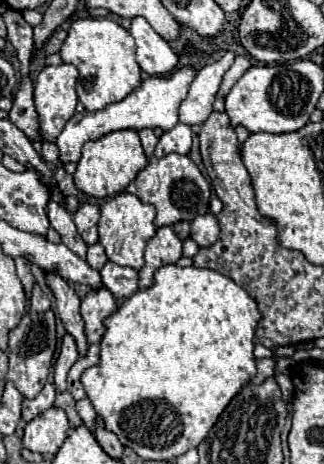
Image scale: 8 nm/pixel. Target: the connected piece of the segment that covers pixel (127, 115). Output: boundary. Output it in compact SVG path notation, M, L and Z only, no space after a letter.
M182 65L176 67L172 73L168 75L150 75L146 77L138 89L134 89L128 97L124 97L118 103L108 105L104 111L82 111L82 113L74 113L72 119L66 123L64 131L58 135L56 145L60 149L60 161L68 163L68 161L78 161L82 155L82 147L86 141L102 137L110 131L118 131L118 129L134 129L140 131L144 127L162 127L164 131L172 129L178 123L178 107L180 103L186 99L188 87L196 77L196 67L194 65Z

